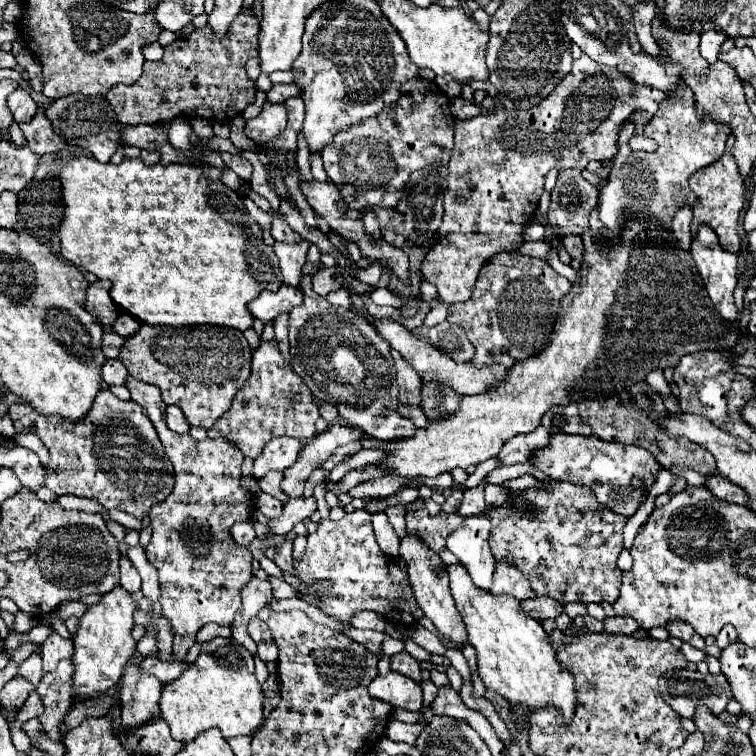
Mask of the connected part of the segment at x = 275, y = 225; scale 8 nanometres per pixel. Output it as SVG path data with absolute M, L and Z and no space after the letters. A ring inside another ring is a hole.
M272 221L272 237L276 241L284 241L284 243L302 241L302 237L294 229L290 229L290 225L286 221Z

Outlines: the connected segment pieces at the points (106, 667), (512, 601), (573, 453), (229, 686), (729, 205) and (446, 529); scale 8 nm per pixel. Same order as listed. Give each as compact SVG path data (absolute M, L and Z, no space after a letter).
M114 587L108 595L100 599L94 607L90 607L78 621L78 631L74 633L74 655L72 663L76 667L74 673L74 693L80 697L96 697L112 689L120 677L132 655L136 653L136 641L132 637L134 629L134 613L138 603L130 597L124 587Z
M462 563L444 565L442 569L448 573L450 589L468 633L466 643L476 649L478 675L486 689L500 693L512 703L524 703L530 711L544 705L556 705L564 723L568 723L576 709L574 679L556 663L556 651L550 647L542 623L528 617L516 597L492 595L476 587Z
M550 433L550 443L544 449L536 449L530 455L530 461L534 463L536 469L540 469L548 477L592 487L600 503L604 503L606 507L612 507L612 511L618 511L624 517L634 515L642 501L642 493L632 489L630 485L632 475L640 475L650 487L654 481L654 475L660 471L660 463L656 463L656 459L652 459L652 455L648 455L646 449L638 445L608 443L598 439L596 435L578 437L570 433Z
M214 637L202 643L198 659L168 687L164 687L160 697L160 715L168 723L172 737L180 743L190 743L198 733L220 727L222 735L252 735L252 731L262 723L262 687L254 679L254 659L252 655L236 643L232 637Z
M728 137L726 143L726 151L722 155L722 159L718 159L716 163L696 171L690 179L688 185L696 195L696 203L694 203L694 219L692 219L692 237L696 237L696 231L700 225L708 225L720 239L722 249L730 251L730 253L738 253L740 251L740 235L738 235L738 219L740 219L740 211L744 207L744 191L746 191L746 183L744 179L740 179L738 173L738 165L736 159L732 155L732 145L734 139Z
M424 509L406 513L406 529L416 531L416 535L420 535L420 539L424 539L424 543L428 543L436 553L446 547L446 537L460 521L462 517L456 513L438 513L436 517L430 517Z

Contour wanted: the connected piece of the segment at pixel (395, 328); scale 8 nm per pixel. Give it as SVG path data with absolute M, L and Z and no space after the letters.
M372 319L372 325L376 329L376 333L388 341L388 345L396 351L400 351L400 355L406 359L408 365L414 367L414 371L420 375L422 381L426 383L446 383L448 387L452 387L458 395L478 395L480 391L486 391L490 385L496 385L504 379L504 367L500 365L490 365L490 367L472 367L472 363L456 363L452 359L448 359L446 355L442 355L438 349L434 349L428 341L416 339L408 329L404 329L402 325L398 325L394 319Z

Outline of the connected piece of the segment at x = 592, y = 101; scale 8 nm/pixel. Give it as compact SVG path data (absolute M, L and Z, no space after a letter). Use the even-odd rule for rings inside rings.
M582 55L574 61L572 71L564 75L553 91L528 111L496 109L472 119L456 121L454 149L450 157L448 189L444 193L444 221L438 229L438 243L422 261L422 275L438 289L438 299L446 305L468 301L480 267L496 253L514 251L522 241L524 225L534 219L544 179L550 169L584 169L590 161L612 159L618 151L618 131L628 115L642 105L636 97L636 85L620 71L610 69Z

